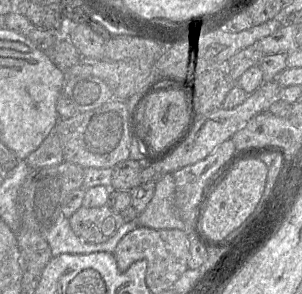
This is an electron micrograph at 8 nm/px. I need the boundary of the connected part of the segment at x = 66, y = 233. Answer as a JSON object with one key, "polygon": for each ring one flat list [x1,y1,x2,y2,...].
{"polygon":[[60,214,55,223,46,234,46,240,50,246,52,256,63,253,88,254,93,252,114,253,119,241,128,232,137,227,137,217,129,222,124,222,116,233,103,243,87,243,81,240,71,229,69,219]]}

